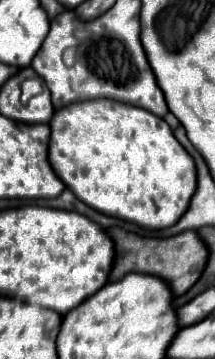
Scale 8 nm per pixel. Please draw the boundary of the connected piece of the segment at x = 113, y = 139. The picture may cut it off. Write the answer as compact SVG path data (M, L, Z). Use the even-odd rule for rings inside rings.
M93 99L57 109L49 127L49 163L53 171L91 209L145 229L167 229L175 225L177 217L189 207L189 197L193 197L193 189L197 189L195 163L161 117L127 103Z

